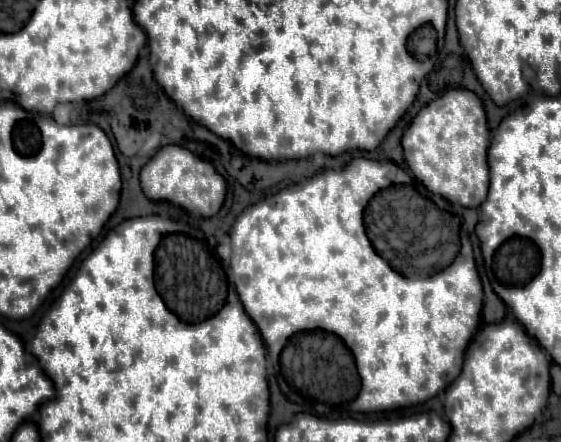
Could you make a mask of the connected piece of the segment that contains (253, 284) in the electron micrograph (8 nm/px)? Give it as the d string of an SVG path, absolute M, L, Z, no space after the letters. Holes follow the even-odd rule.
M356 158L348 166L322 171L322 174L315 174L305 182L266 197L247 208L234 222L234 288L246 314L262 334L264 344L268 344L268 354L274 358L282 350L280 372L284 380L304 396L324 404L346 404L354 400L350 408L366 414L426 402L454 382L454 378L458 378L464 350L481 322L483 305L482 284L476 272L468 236L460 234L462 246L458 244L458 248L454 248L456 242L444 242L444 258L440 268L446 264L448 266L442 272L430 278L404 278L374 252L362 224L362 210L376 192L394 184L414 182L416 180L401 166ZM328 332L340 336L342 342L352 350L354 358L350 358L350 350L346 350L342 342L334 342Z

